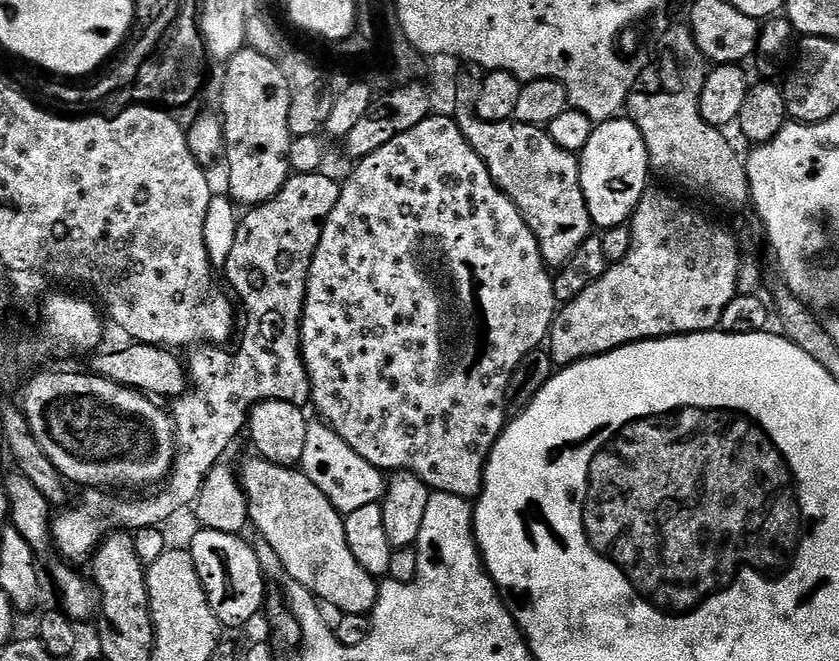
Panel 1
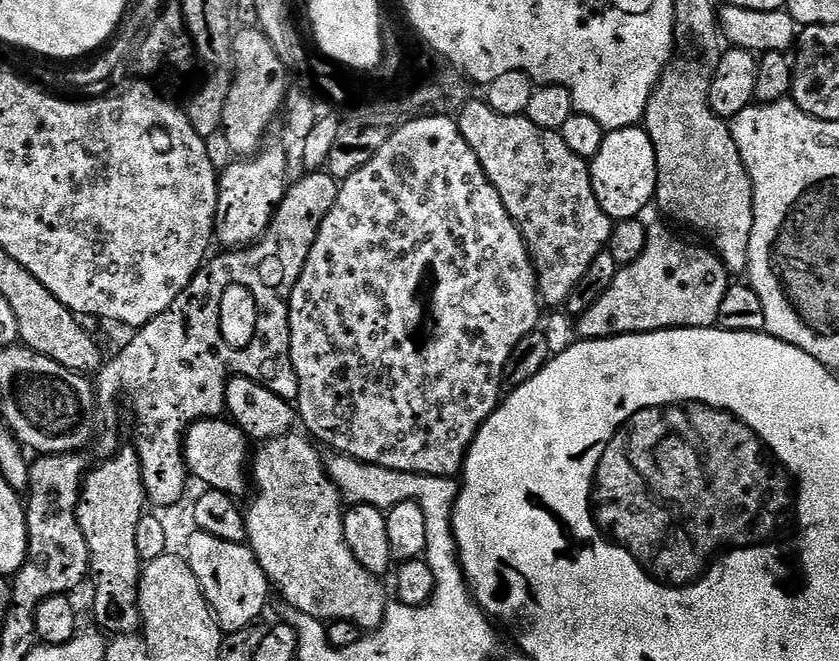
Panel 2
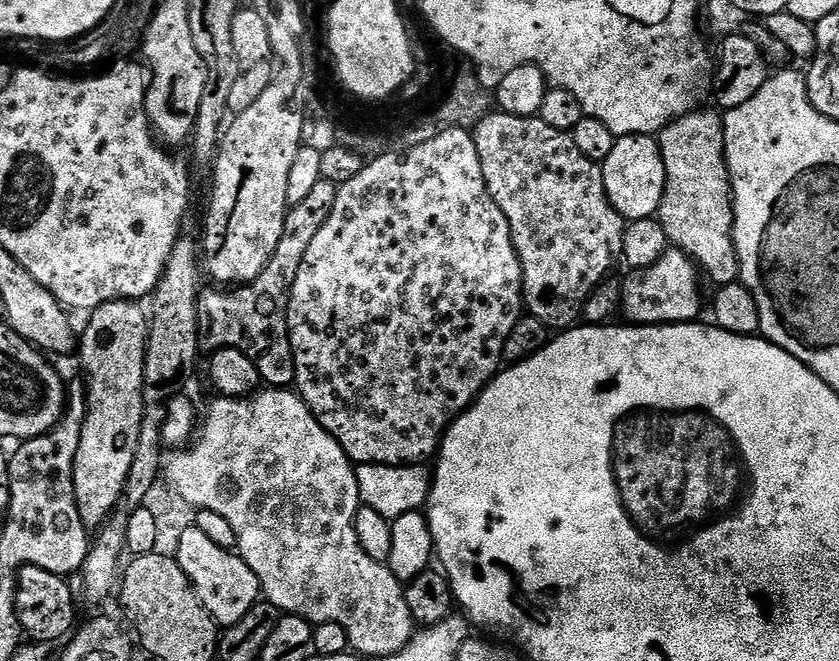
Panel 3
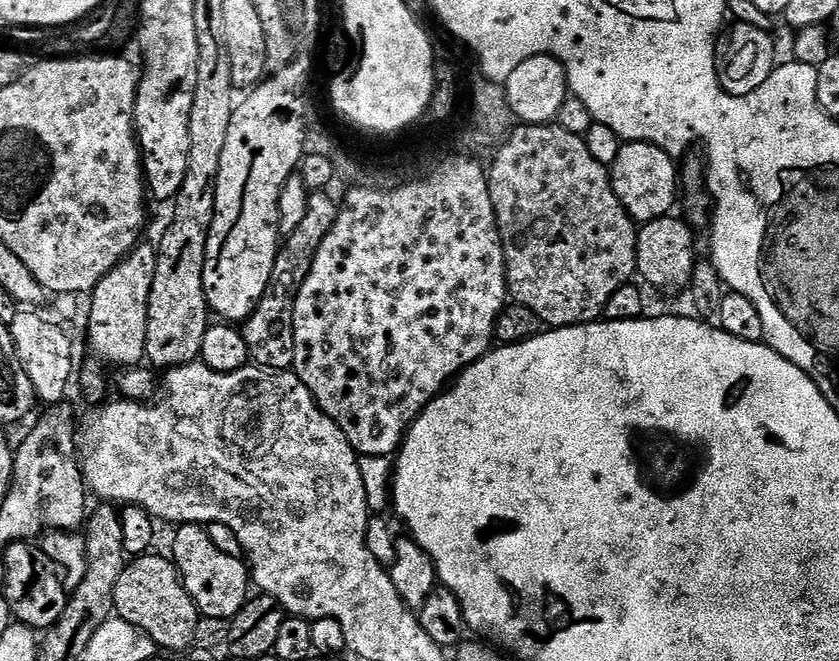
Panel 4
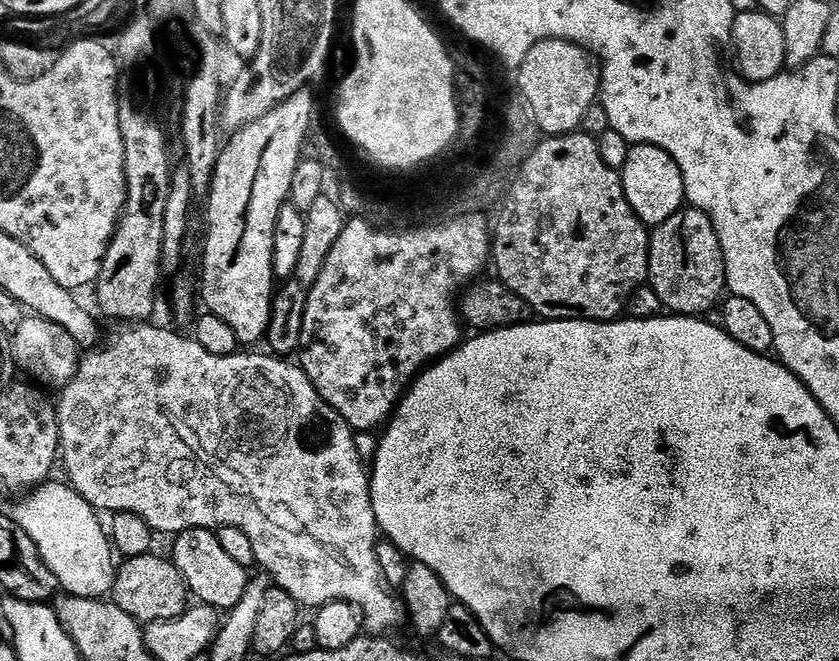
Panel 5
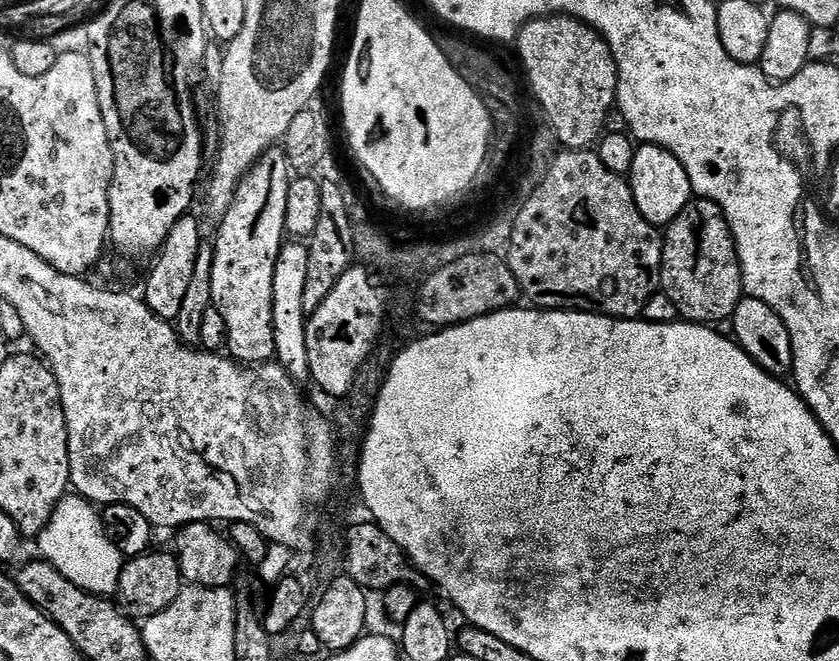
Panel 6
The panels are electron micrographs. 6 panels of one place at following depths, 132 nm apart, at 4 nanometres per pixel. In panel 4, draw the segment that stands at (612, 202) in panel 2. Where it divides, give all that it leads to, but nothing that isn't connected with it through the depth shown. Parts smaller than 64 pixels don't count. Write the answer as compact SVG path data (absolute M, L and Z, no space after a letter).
M641 140L621 143L618 158L614 158L614 162L610 165L610 175L614 194L618 194L624 209L640 224L648 224L652 220L669 215L673 211L672 203L675 200L677 203L678 164L658 146Z

